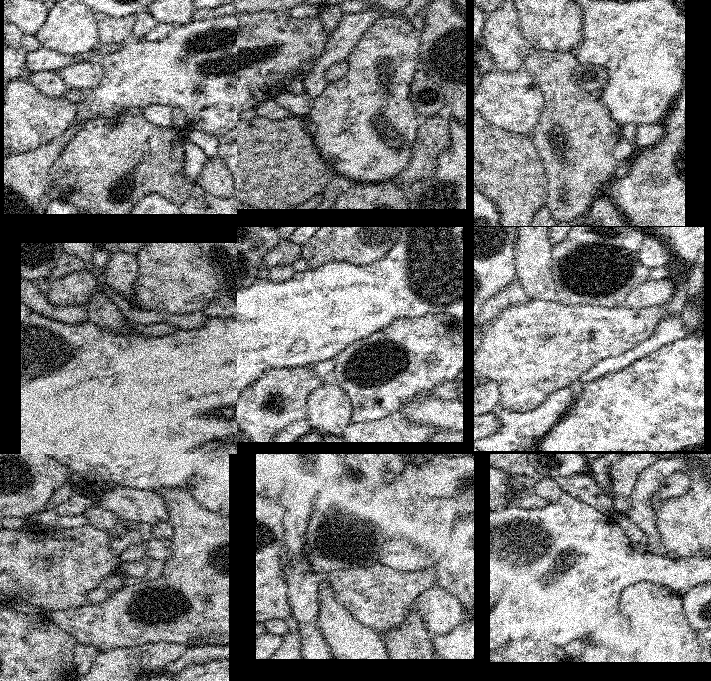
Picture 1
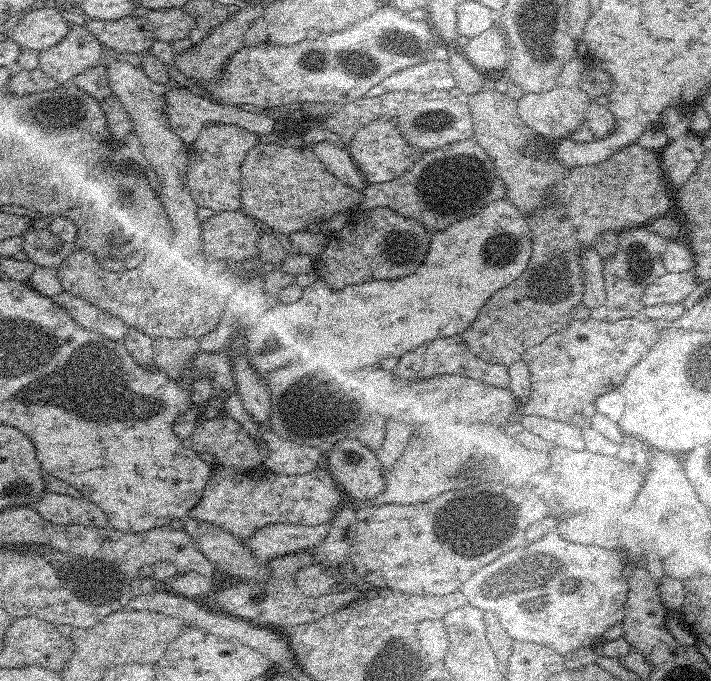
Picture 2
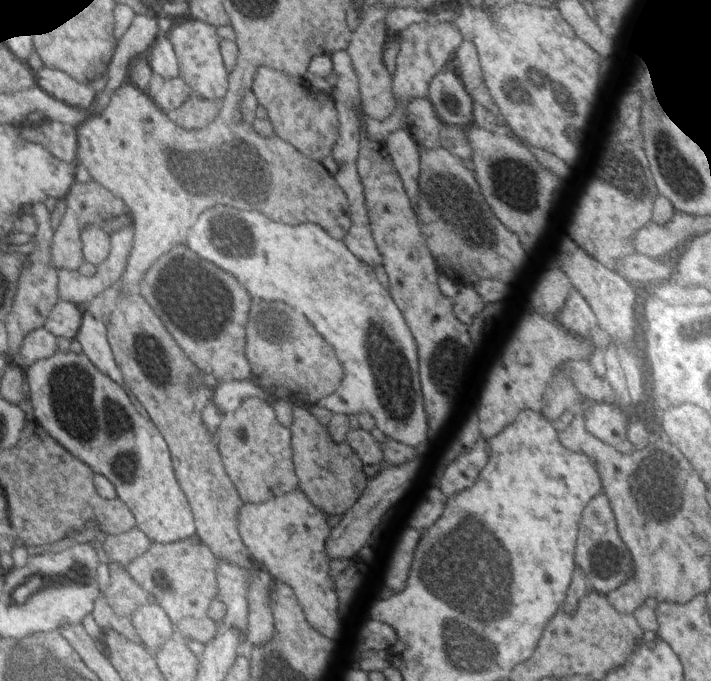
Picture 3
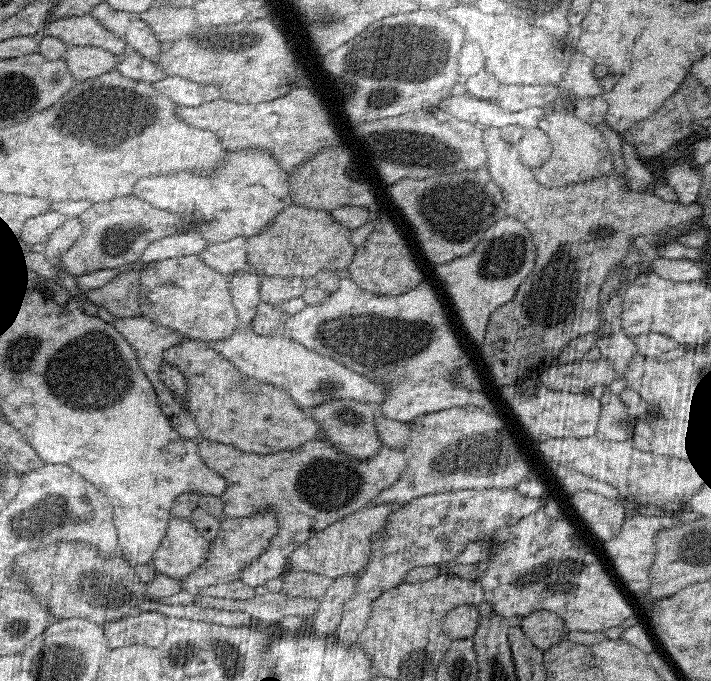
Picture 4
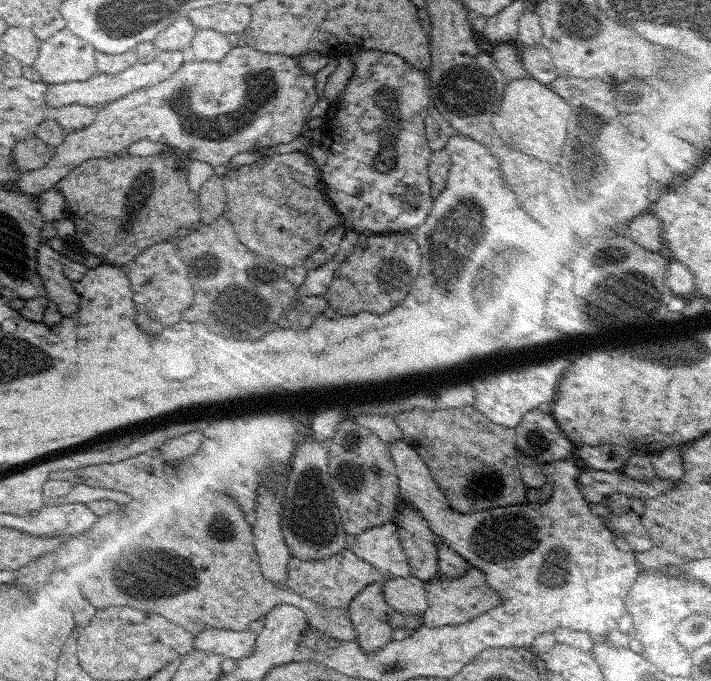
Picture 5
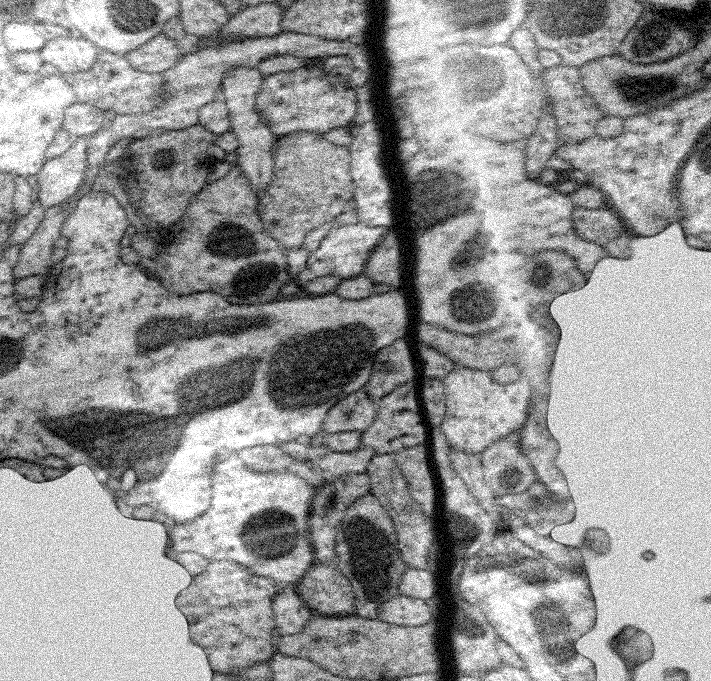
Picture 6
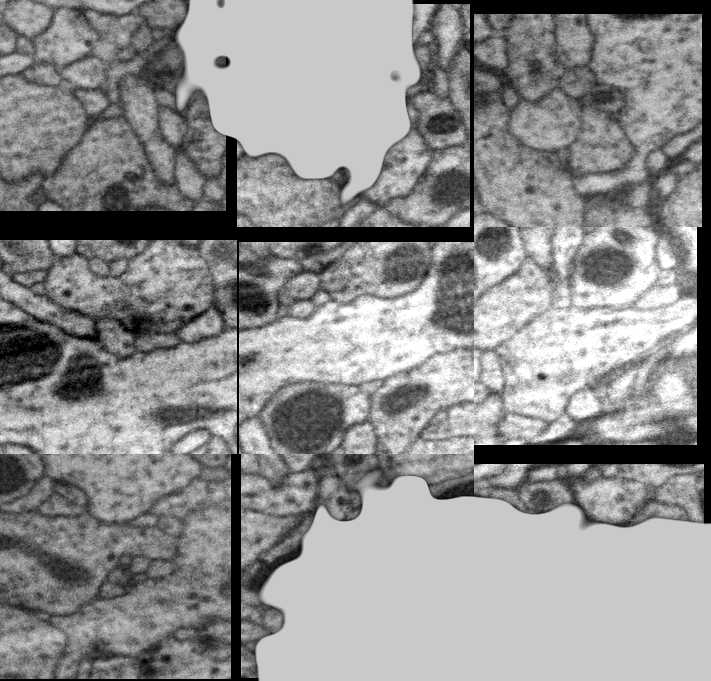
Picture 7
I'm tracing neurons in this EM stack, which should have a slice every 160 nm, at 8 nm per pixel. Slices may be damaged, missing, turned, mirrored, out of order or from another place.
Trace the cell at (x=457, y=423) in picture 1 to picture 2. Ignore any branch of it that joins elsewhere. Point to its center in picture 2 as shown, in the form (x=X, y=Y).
(x=563, y=434)

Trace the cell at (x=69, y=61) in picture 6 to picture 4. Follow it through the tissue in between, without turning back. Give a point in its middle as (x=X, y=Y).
(x=88, y=63)

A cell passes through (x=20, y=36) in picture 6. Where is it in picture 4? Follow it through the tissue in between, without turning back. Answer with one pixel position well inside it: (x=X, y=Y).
(x=81, y=30)

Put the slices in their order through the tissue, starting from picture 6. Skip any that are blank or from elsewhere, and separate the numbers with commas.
6, 5, 1, 7, 2, 3, 4

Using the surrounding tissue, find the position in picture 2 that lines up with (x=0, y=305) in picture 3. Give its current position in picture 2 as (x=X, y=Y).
(x=520, y=11)

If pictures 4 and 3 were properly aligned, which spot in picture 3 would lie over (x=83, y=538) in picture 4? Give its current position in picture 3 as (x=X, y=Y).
(x=626, y=516)

